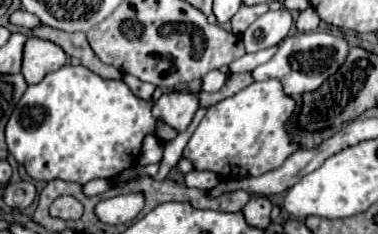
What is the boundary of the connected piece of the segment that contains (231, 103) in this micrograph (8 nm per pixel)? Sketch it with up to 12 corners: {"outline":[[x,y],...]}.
{"outline":[[253,82],[207,110],[183,158],[221,178],[297,150],[295,102]]}

